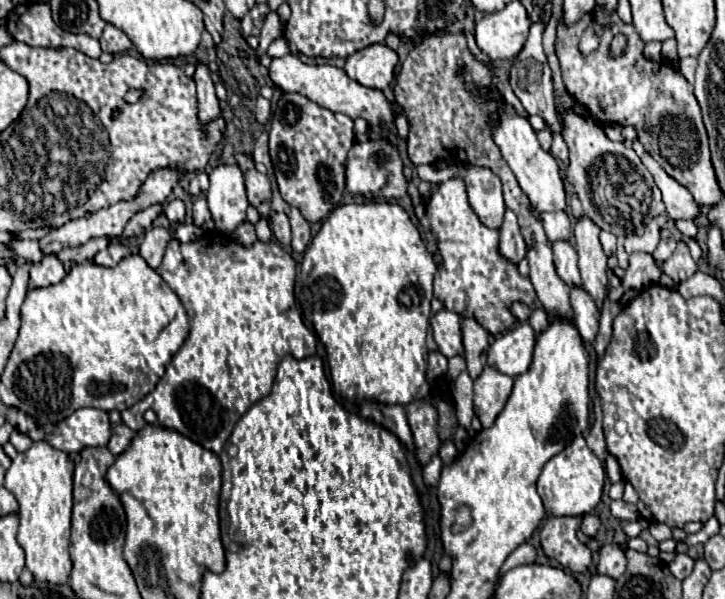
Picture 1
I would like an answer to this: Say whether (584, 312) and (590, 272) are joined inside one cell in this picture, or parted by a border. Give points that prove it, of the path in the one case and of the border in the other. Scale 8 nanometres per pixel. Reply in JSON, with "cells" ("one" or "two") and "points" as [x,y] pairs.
{"cells":"two","points":[[581,284],[582,287],[585,288],[585,290],[589,292],[589,294],[593,296],[593,298],[597,301],[597,306],[600,307]]}

